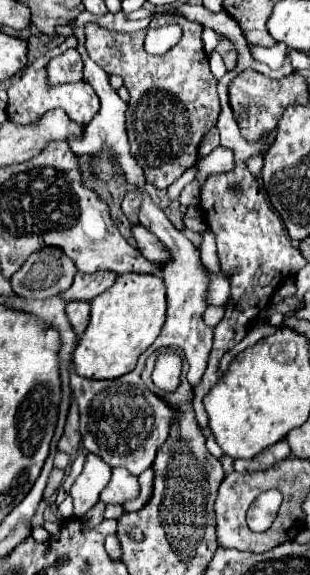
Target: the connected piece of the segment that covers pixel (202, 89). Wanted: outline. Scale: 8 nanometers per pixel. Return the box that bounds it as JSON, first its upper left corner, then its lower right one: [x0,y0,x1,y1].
[86,16,220,190]

